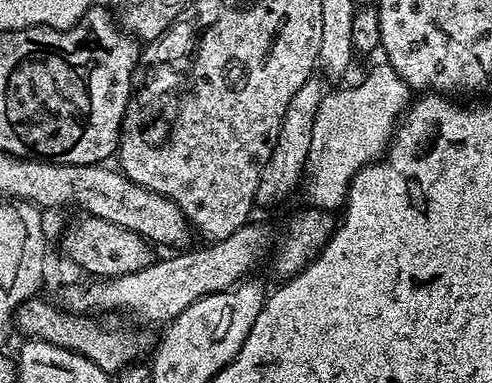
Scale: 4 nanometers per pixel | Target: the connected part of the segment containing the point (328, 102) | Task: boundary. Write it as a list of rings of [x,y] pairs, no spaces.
[[[386,61],[373,68],[356,87],[335,91],[332,95],[331,92],[324,94],[315,118],[316,124],[322,127],[325,145],[319,154],[320,195],[313,199],[314,206],[335,213],[346,204],[347,191],[355,174],[362,167],[376,162],[390,148],[391,136],[409,106],[407,95],[407,83]]]

